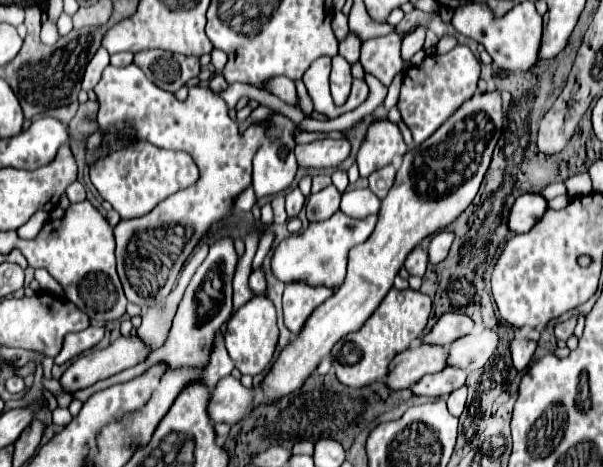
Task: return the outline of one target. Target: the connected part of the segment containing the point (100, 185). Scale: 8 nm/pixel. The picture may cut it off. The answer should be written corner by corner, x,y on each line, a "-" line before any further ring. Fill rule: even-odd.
138,141
118,153
102,157
94,167
90,167
90,181
98,189
104,201
108,201
122,219
142,217
152,211
168,195
196,183
198,167
188,153
166,151
146,141

